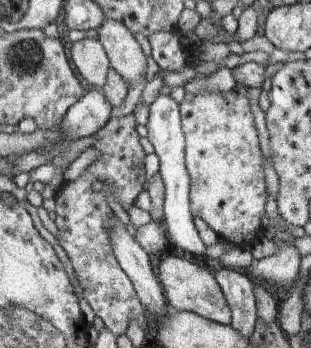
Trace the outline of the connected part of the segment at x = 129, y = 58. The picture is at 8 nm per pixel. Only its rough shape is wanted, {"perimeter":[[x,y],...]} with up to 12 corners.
{"perimeter":[[106,18],[97,29],[111,68],[135,86],[146,58],[128,27]]}

